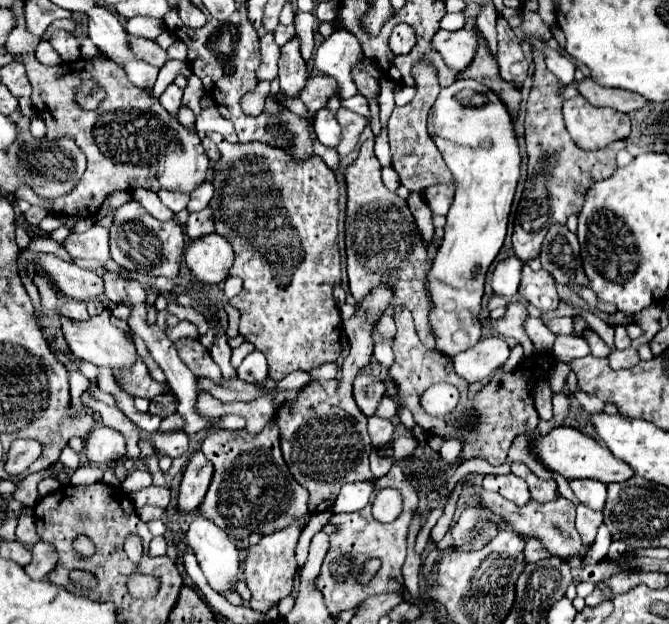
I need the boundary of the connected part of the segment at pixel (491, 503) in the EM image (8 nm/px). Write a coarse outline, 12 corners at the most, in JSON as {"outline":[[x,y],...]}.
{"outline":[[496,492],[474,496],[514,532],[540,538],[556,556],[584,552],[574,504],[516,506]]}

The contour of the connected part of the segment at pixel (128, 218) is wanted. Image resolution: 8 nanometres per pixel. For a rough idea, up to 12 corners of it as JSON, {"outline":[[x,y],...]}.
{"outline":[[140,202],[114,210],[110,254],[116,264],[176,278],[184,232]]}

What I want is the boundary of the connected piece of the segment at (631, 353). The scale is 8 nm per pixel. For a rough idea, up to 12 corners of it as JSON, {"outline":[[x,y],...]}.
{"outline":[[630,346],[608,356],[610,368],[632,368],[638,352]]}

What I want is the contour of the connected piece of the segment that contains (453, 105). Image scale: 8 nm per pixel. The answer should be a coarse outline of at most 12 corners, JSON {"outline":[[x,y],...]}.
{"outline":[[484,84],[440,90],[428,134],[456,196],[424,276],[436,350],[482,336],[484,280],[520,178]]}

